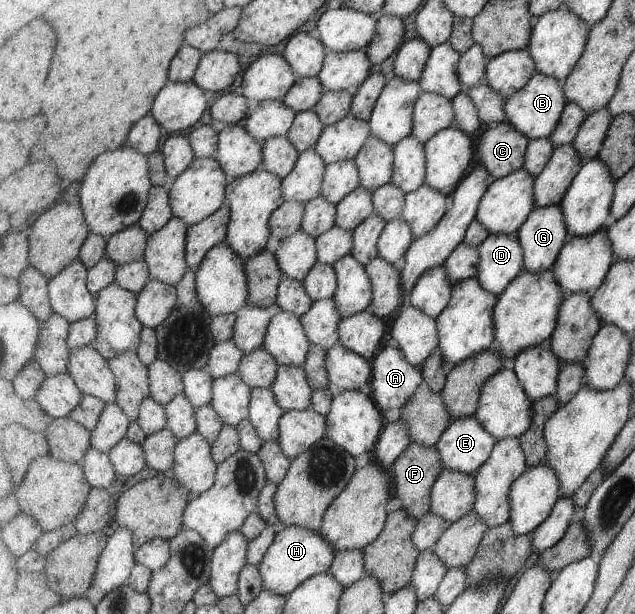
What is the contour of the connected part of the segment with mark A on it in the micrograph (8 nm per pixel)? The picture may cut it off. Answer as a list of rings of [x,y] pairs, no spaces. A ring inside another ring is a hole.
[[[387,346],[380,354],[377,354],[373,358],[373,369],[375,370],[375,377],[372,378],[372,388],[370,388],[369,393],[382,412],[392,410],[392,408],[402,410],[425,381],[423,368],[413,365],[404,354],[404,351],[398,347]]]

